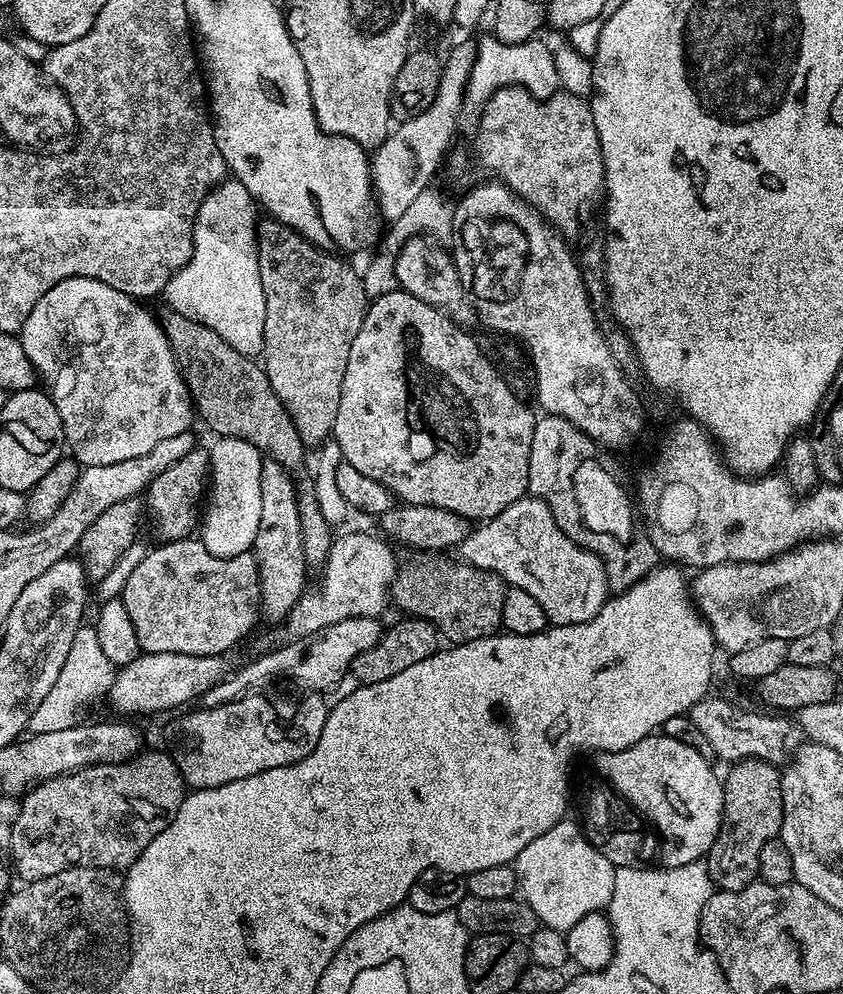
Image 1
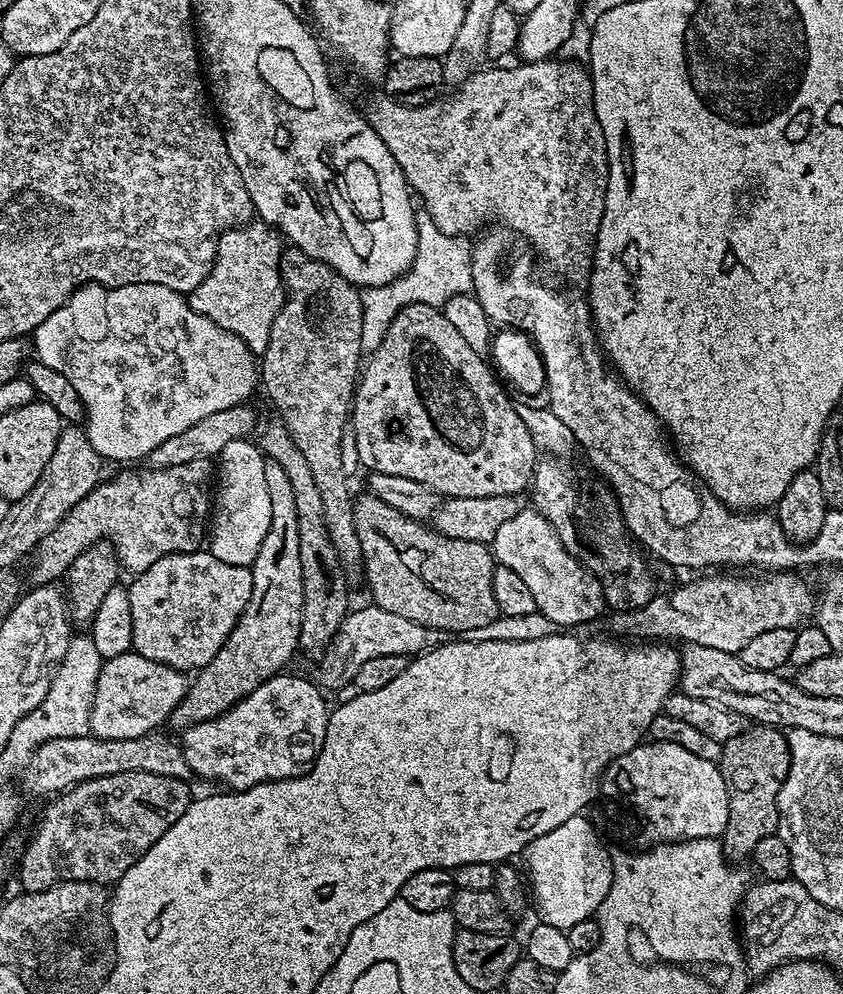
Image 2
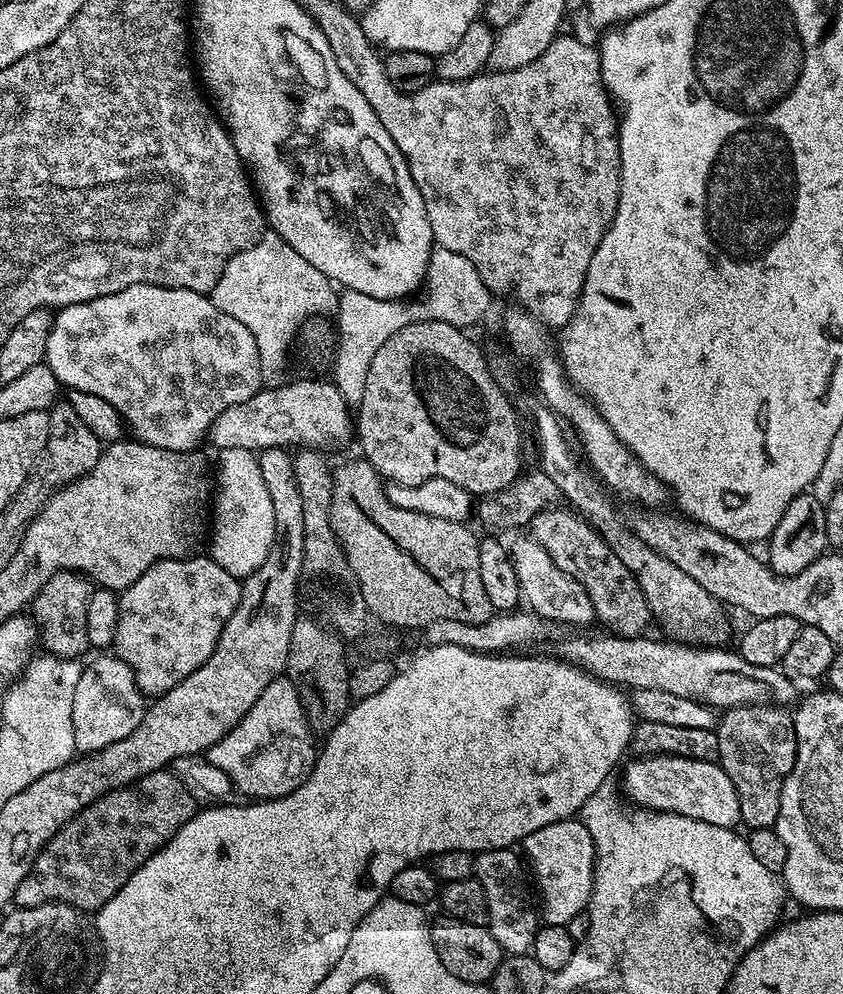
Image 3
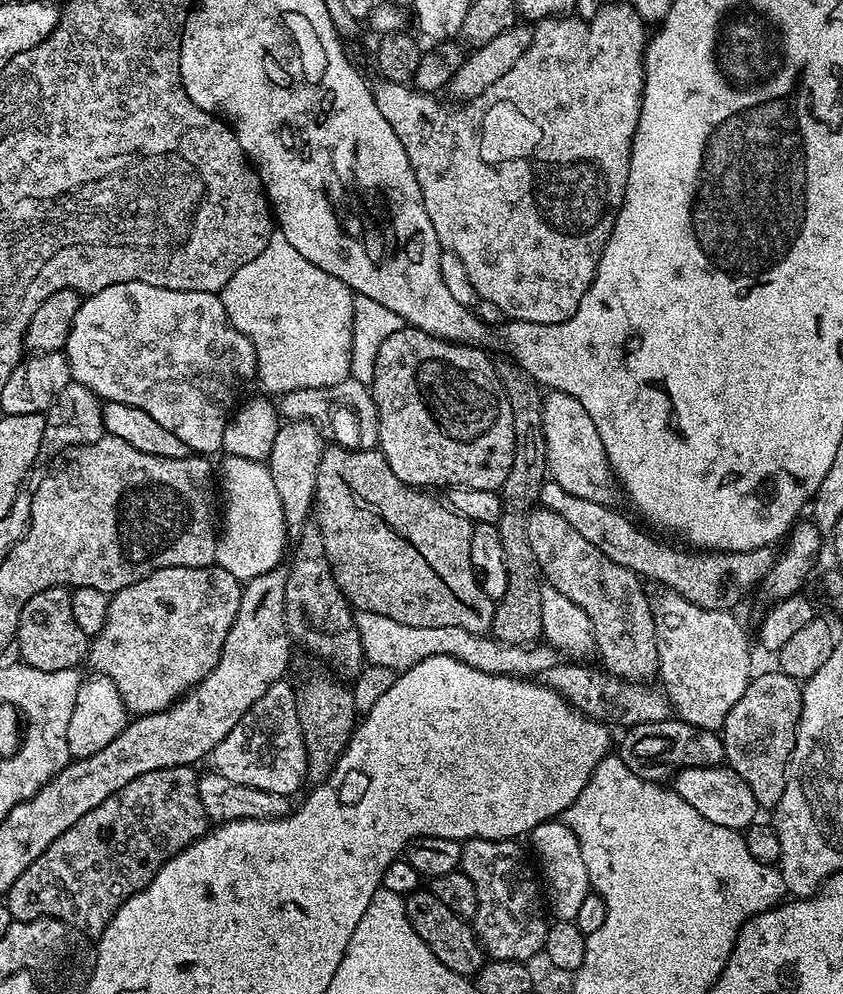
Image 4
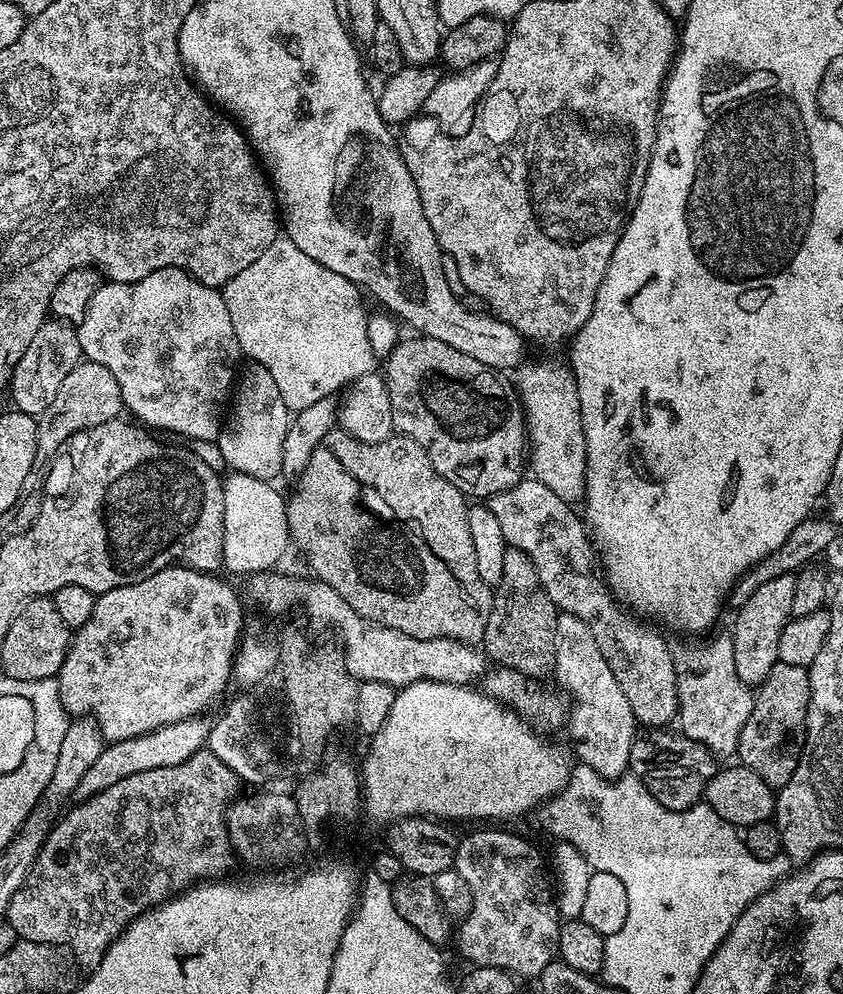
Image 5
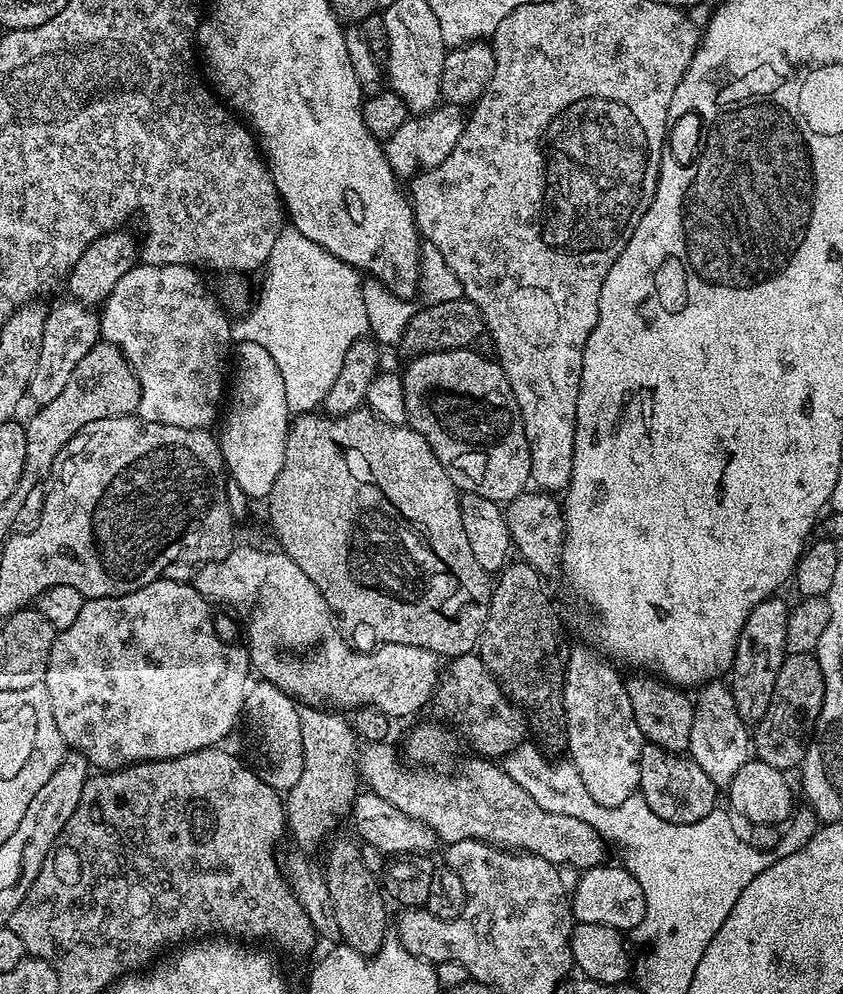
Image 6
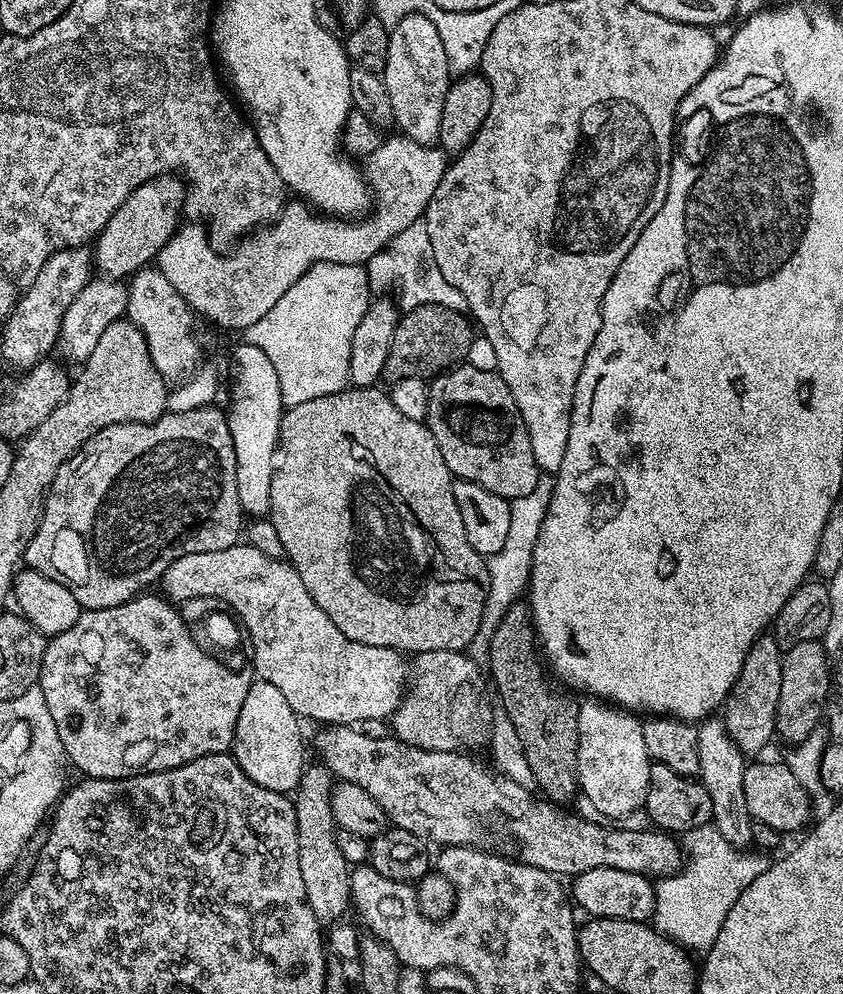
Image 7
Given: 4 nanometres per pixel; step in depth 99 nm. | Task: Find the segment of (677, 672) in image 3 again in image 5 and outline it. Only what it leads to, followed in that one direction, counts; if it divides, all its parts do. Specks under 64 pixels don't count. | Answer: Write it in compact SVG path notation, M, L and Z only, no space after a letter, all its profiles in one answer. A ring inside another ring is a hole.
M280 570L258 572L249 575L247 580L249 598L256 600L257 606L272 616L280 616L301 604L314 619L324 624L345 624L348 637L342 643L344 661L349 674L355 676L357 681L388 684L397 690L419 680L468 686L489 671L490 661L479 647L450 638L410 638L410 634L402 634L402 630L387 628L384 624L371 624L353 612L334 586L326 586L326 582L321 580L312 578L307 584L304 580L291 580L283 576Z

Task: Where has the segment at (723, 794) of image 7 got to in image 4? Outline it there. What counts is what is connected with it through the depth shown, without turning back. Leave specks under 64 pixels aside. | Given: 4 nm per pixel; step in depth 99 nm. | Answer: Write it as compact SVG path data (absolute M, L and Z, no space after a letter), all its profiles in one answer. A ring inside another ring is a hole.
M660 588L649 597L651 618L654 619L655 645L659 654L658 678L662 690L673 704L677 717L699 729L721 731L726 716L744 695L753 670L750 644L743 624L729 609L706 610L695 606L676 591Z

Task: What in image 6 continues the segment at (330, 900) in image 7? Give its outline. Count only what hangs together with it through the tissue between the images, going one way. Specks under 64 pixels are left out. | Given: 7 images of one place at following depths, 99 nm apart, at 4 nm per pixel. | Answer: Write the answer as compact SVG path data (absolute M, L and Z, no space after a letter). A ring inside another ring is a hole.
M304 706L300 708L301 732L302 732L302 778L292 789L286 792L284 801L284 818L287 831L296 839L295 847L305 853L312 851L325 843L324 836L330 832L335 833L342 816L347 817L350 805L358 795L358 737L352 729L349 717L336 710Z

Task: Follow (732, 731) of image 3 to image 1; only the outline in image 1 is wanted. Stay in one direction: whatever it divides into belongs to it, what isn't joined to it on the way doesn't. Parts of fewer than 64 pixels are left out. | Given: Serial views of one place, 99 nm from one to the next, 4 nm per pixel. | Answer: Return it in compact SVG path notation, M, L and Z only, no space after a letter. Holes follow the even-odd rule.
M738 760L723 777L724 809L718 838L706 857L713 885L721 892L737 892L750 886L759 877L758 853L766 842L777 839L784 817L782 775L777 765L765 760Z

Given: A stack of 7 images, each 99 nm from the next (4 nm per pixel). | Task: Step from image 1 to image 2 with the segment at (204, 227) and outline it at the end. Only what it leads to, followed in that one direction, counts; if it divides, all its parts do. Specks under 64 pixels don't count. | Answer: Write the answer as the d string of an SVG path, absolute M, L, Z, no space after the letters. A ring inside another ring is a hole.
M249 222L221 232L216 242L216 257L207 278L187 293L188 305L210 318L222 330L230 330L248 343L257 354L266 350L270 326L284 304L284 282L280 278L282 237L275 227L263 222Z

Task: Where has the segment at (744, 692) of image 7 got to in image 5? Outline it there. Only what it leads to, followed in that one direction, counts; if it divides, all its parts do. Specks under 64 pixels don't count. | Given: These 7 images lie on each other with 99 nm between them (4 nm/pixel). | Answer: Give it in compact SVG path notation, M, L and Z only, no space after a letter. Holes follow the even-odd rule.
M789 574L770 578L763 586L758 586L742 607L735 609L736 621L730 628L733 640L734 663L738 678L747 686L759 686L778 663L778 638L788 621L792 619L794 606L795 575Z

